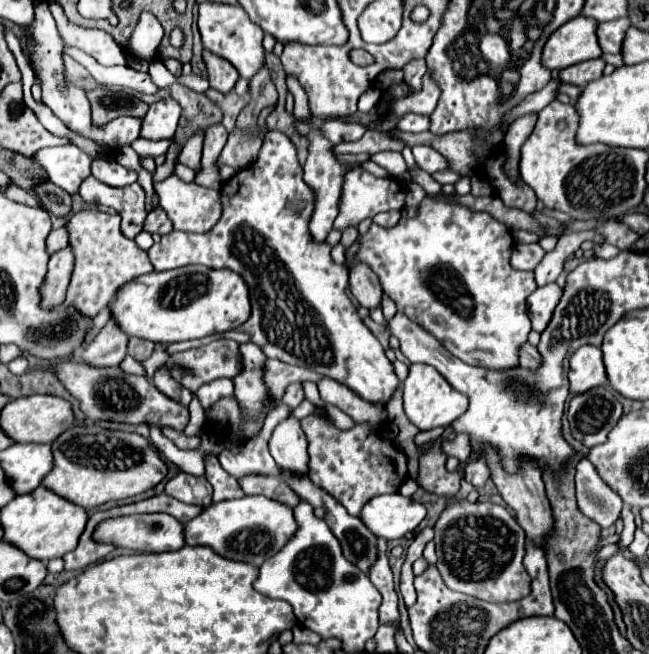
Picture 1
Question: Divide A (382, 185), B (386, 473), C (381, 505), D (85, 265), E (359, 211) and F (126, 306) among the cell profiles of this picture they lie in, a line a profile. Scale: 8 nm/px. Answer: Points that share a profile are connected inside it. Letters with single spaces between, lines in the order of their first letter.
A E
B
C
D
F

